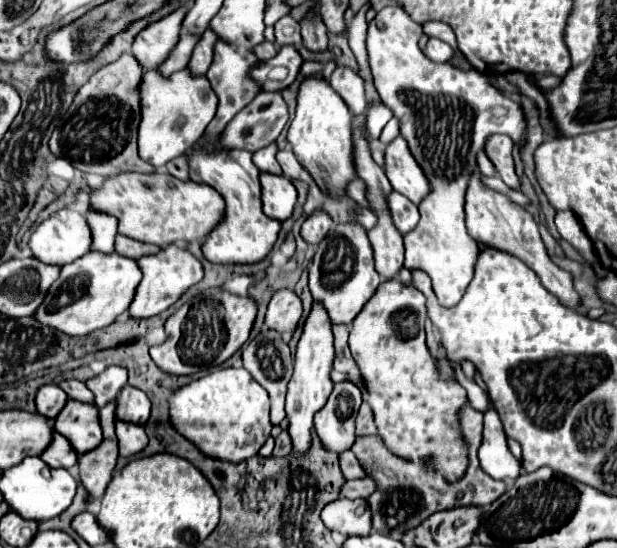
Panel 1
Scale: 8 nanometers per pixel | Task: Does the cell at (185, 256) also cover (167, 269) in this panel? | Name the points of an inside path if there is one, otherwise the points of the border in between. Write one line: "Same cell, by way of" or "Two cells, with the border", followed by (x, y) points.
Same cell, by way of (176, 261)

